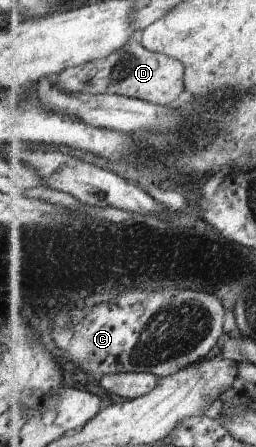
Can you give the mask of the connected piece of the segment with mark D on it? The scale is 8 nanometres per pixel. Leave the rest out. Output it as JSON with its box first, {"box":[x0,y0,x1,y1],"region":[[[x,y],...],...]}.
{"box":[54,40,185,106],"region":[[[131,40],[107,58],[93,60],[79,67],[65,69],[54,78],[63,92],[71,94],[125,95],[159,106],[175,102],[185,88],[185,64],[165,53],[147,50],[139,40]]]}

